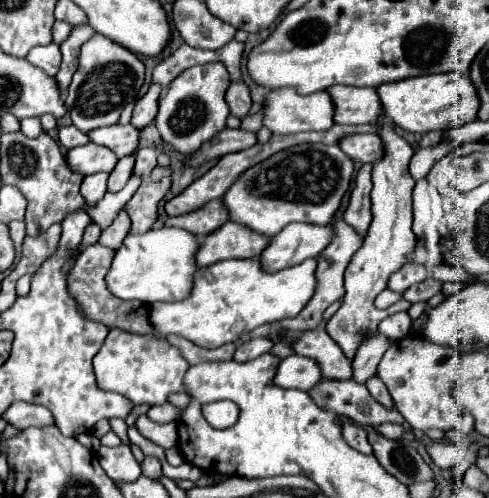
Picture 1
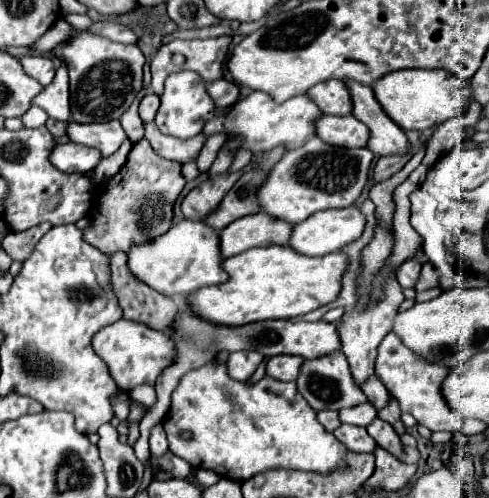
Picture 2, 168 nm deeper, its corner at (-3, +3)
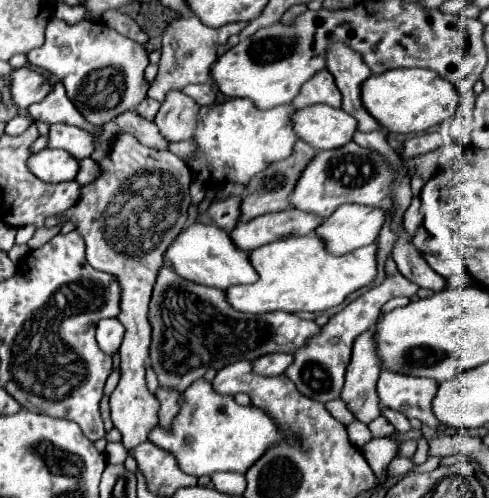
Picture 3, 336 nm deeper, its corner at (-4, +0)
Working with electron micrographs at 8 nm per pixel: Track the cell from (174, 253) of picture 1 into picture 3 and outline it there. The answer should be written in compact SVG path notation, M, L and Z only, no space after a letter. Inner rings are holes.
M192 224L190 228L186 228L168 248L166 252L166 260L176 268L176 272L180 276L184 276L186 280L198 282L198 284L206 284L206 286L216 286L220 290L226 290L234 284L252 284L258 280L256 272L252 270L252 264L248 260L250 252L240 250L230 234L222 228L216 228L212 224Z

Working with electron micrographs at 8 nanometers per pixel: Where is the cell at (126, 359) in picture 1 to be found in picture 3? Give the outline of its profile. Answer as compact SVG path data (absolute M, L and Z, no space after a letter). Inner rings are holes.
M106 318L98 322L96 340L102 352L114 354L122 344L122 336L124 336L124 326L116 318Z

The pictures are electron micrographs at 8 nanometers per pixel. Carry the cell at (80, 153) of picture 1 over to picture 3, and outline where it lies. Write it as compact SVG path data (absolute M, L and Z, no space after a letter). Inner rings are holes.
M46 148L28 160L30 172L44 182L68 182L78 172L78 162L64 150Z

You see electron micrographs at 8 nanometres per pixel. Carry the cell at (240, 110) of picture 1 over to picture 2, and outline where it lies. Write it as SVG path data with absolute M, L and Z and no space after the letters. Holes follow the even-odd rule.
M227 79L211 81L211 83L207 85L207 91L209 91L209 95L211 95L213 101L215 101L215 105L217 105L221 111L231 109L231 107L239 101L239 97L241 97L237 83L227 81Z

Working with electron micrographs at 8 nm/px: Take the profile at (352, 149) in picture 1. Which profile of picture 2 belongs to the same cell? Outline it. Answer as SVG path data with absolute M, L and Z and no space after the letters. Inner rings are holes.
M323 115L317 125L315 133L329 145L337 147L367 147L369 143L369 129L361 121L357 121L353 115L347 117L335 117L335 115Z

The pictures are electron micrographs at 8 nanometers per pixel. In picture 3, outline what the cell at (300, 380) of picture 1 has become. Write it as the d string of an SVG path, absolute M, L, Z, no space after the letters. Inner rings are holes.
M276 352L272 356L258 356L256 360L252 360L252 370L256 370L262 376L278 376L284 374L290 364L292 364L292 354Z

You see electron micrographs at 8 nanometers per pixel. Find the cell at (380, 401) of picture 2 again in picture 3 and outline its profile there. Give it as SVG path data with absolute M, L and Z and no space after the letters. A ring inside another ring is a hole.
M384 408L384 410L382 410L382 414L390 420L390 424L396 428L396 432L410 432L410 430L412 430L412 428L410 428L408 418L406 418L406 416L402 416L400 412L390 410L390 408Z

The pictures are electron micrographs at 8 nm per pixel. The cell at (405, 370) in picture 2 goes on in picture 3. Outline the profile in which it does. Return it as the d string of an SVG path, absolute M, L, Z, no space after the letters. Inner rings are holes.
M380 372L376 386L382 408L402 412L406 418L418 418L428 426L440 426L432 414L432 398L436 396L438 384L428 378L402 376L392 372Z

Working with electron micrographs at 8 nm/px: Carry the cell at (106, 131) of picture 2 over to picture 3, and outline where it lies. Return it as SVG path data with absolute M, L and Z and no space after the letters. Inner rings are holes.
M52 124L48 132L48 148L66 150L76 160L82 160L94 152L94 136L76 126Z

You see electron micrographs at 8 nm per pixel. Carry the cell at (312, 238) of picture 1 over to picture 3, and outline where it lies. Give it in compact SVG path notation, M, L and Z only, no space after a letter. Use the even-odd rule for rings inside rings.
M344 204L316 228L316 234L324 240L328 252L346 254L372 244L380 234L384 220L386 212L382 208Z

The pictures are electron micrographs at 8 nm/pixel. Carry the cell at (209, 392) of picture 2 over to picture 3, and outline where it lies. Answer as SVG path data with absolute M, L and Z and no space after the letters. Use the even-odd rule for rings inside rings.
M196 380L186 392L186 402L170 424L170 428L156 426L148 440L176 456L182 472L192 476L212 476L214 472L246 472L272 444L280 444L282 436L274 420L254 406L240 406L232 396L216 394L210 382Z

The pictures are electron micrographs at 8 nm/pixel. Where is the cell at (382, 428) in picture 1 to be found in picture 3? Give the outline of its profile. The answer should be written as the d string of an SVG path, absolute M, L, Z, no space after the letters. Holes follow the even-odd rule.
M336 398L336 400L330 400L330 402L326 402L326 408L328 408L328 412L336 418L336 420L340 420L342 424L350 424L350 422L354 422L356 418L354 418L354 414L346 408L346 404L340 400L340 398Z

